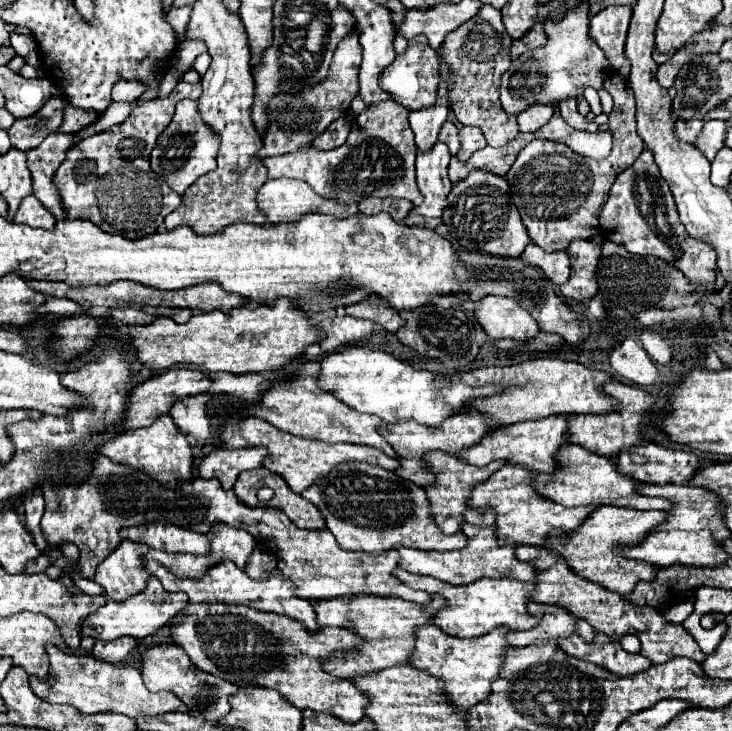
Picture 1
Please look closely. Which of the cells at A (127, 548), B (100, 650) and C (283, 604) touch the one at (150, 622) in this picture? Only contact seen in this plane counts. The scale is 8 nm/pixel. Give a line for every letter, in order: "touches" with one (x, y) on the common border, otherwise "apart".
A: touches (132, 595)
B: touches (119, 637)
C: touches (169, 590)

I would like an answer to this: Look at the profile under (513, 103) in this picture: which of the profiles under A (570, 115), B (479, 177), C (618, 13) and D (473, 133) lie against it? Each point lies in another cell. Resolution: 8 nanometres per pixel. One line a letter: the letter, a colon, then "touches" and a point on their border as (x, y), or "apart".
A: touches (567, 98)
B: apart
C: touches (599, 46)
D: apart

